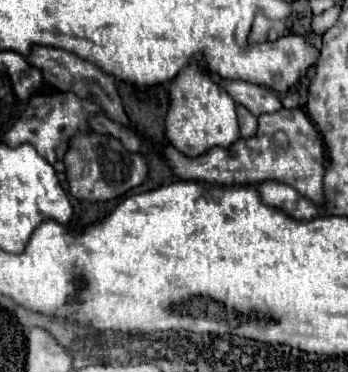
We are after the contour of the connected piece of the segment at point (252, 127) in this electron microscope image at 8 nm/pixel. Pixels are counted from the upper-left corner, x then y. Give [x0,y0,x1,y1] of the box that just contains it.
[236,106,258,138]

